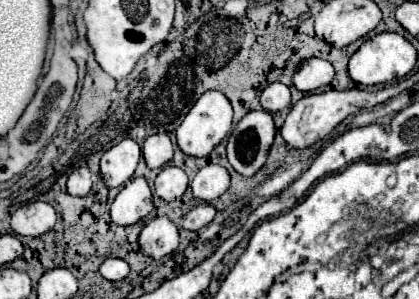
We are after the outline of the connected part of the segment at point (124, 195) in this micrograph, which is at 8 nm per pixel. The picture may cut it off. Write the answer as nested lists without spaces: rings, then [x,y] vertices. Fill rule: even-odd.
[[[132,178],[124,184],[112,202],[110,216],[118,226],[130,226],[146,218],[152,210],[152,192],[144,178]]]

